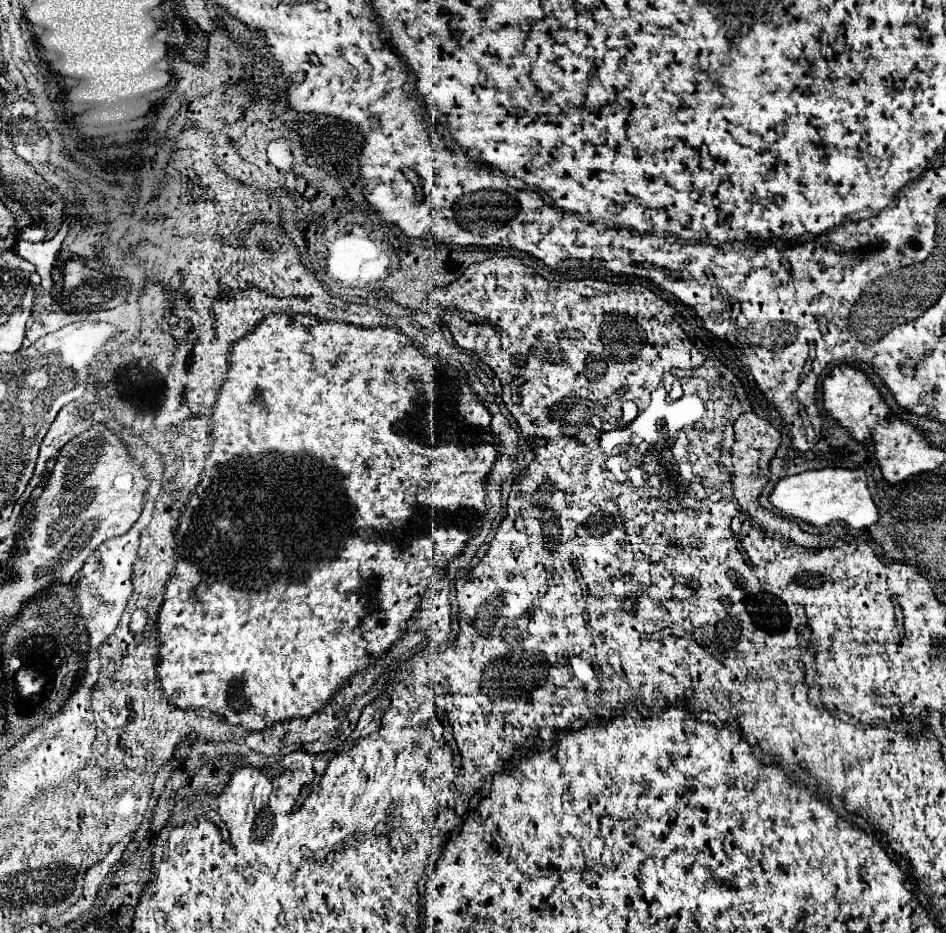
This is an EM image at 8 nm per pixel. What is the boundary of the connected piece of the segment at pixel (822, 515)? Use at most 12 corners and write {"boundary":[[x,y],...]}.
{"boundary":[[863,469],[783,477],[769,501],[817,527],[881,517]]}

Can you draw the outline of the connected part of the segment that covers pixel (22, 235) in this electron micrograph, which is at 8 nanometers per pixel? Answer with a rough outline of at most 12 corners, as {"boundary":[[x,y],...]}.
{"boundary":[[25,227],[19,241],[39,242],[45,235],[41,227]]}

